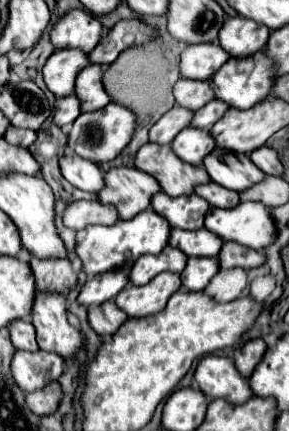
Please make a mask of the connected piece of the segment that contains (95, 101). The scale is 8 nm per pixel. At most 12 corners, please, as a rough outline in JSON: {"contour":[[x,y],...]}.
{"contour":[[87,65],[77,75],[75,95],[83,111],[111,101],[101,85],[103,69]]}

